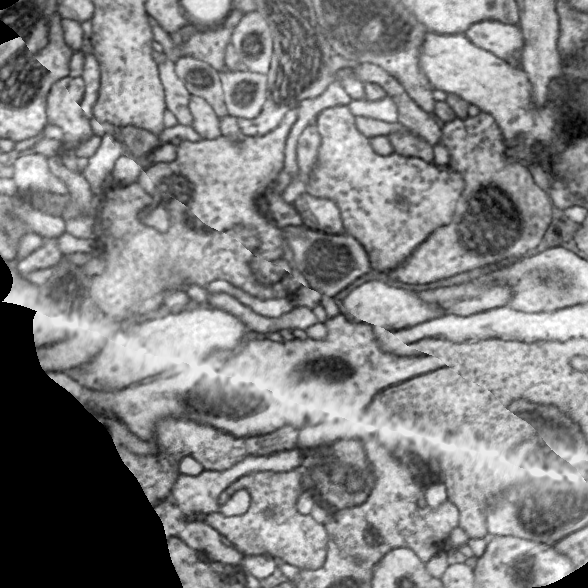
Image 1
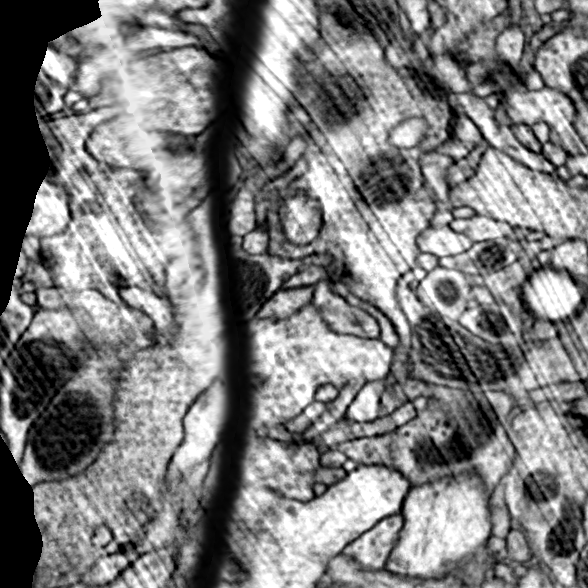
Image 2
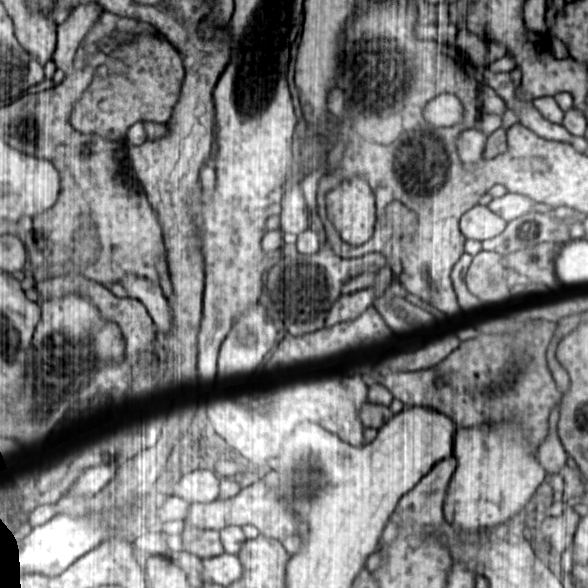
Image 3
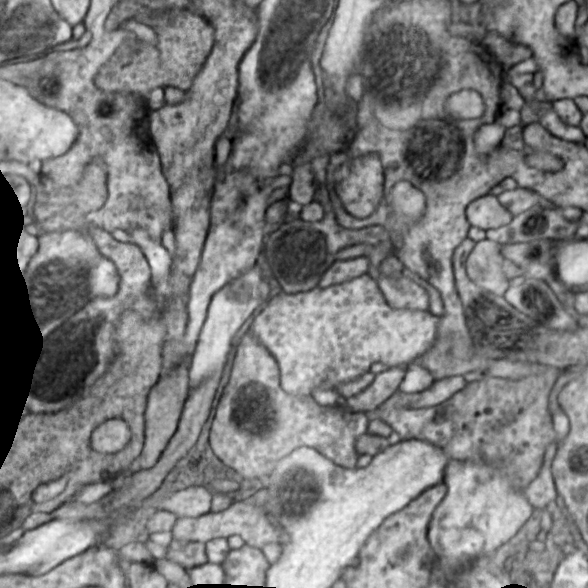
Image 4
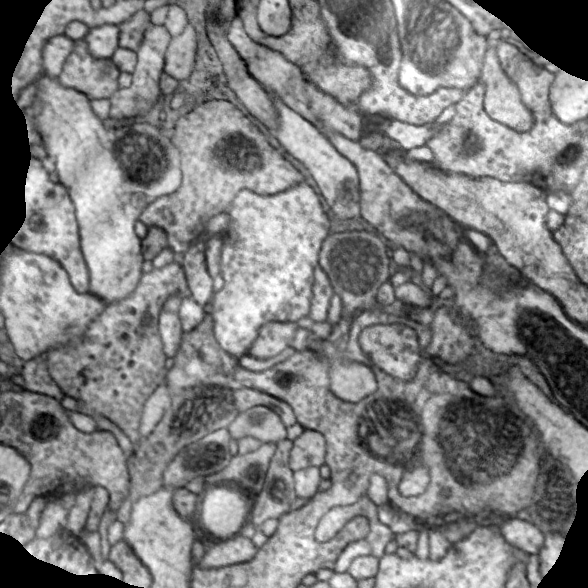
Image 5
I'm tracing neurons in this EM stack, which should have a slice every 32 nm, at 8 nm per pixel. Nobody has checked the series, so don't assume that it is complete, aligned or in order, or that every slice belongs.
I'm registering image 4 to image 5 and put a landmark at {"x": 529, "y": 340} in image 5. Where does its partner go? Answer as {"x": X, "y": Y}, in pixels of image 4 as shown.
{"x": 290, "y": 63}

